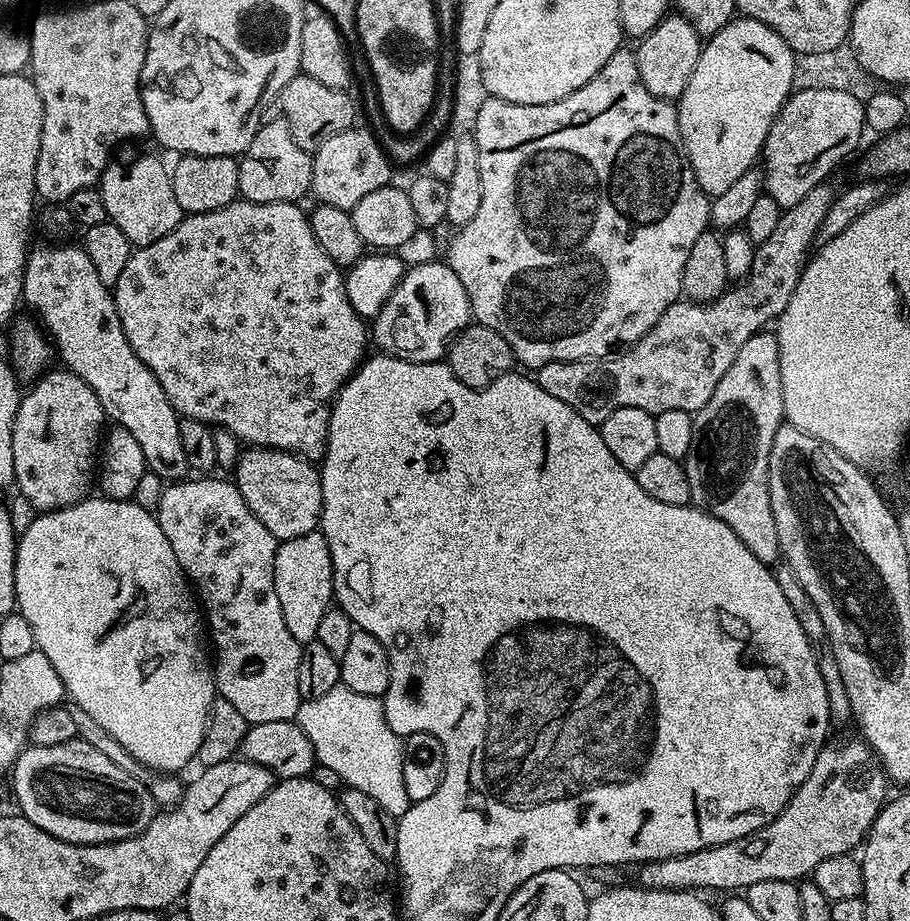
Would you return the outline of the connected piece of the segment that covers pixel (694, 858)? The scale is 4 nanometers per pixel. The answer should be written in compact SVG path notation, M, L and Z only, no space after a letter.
M855 739L844 740L841 744L825 743L814 762L814 770L810 770L810 778L806 778L806 782L796 787L796 793L792 795L788 805L769 824L762 826L757 832L751 832L742 838L713 848L703 848L694 854L665 860L649 860L648 863L639 865L639 887L660 888L663 892L717 888L720 894L732 894L737 890L747 890L750 886L754 886L754 882L767 880L800 882L811 877L818 862L826 862L826 858L838 858L855 853L863 845L872 823L876 820L876 815L884 807L886 797L889 795L888 788L890 789L890 781L880 767L880 761L876 759L876 753L864 743L863 739Z

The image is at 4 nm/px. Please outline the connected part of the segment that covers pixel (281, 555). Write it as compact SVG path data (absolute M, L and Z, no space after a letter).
M317 530L310 534L302 534L302 538L290 538L277 543L274 554L274 590L278 593L278 603L282 605L282 618L286 618L286 626L290 629L290 634L294 634L294 638L302 646L310 643L318 634L322 614L326 614L326 610L334 604L332 559L330 558L330 546L323 532Z

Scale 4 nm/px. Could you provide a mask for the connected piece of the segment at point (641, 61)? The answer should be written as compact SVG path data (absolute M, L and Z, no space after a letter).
M669 14L664 17L650 34L646 34L635 45L634 51L638 62L638 74L642 74L642 84L650 94L663 100L679 101L686 90L686 82L690 82L690 74L694 74L694 66L698 66L702 38L694 30L694 26L685 16Z

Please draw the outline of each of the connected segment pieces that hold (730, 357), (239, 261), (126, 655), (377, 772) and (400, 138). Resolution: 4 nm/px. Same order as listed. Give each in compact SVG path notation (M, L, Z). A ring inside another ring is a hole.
M825 182L814 186L814 190L810 190L810 194L802 198L802 202L781 211L778 227L774 229L774 234L770 234L770 238L766 238L766 242L756 245L754 266L750 266L750 274L737 283L740 284L737 288L729 287L711 302L671 304L666 314L658 318L658 322L642 339L637 340L627 350L616 354L621 356L546 362L546 366L535 369L534 379L538 386L542 386L546 394L559 398L561 402L566 402L566 406L578 410L578 414L582 414L586 422L597 426L606 418L610 418L614 410L622 410L626 406L634 406L638 410L646 410L653 414L666 410L686 410L693 414L699 412L702 406L706 406L706 402L710 402L710 394L714 394L718 382L722 382L722 374L726 374L726 370L730 370L730 365L734 363L734 358L738 358L738 350L746 346L751 336L779 320L782 310L786 310L800 277L805 275L810 259L807 248L814 244L818 230L822 226L822 218L826 218L832 205L834 191L832 192L830 185L831 183Z
M239 198L218 210L209 212L193 212L185 215L166 238L158 238L158 242L150 242L150 246L142 246L133 251L130 262L122 269L118 282L114 285L112 297L118 310L118 318L122 318L122 330L126 330L126 338L146 362L146 366L162 382L162 390L166 390L166 398L170 398L170 406L186 420L197 420L216 428L230 430L241 442L257 448L277 448L283 452L295 452L306 460L319 462L324 458L328 445L328 423L332 413L332 402L340 392L340 387L352 377L365 359L364 347L369 347L370 332L366 327L365 317L358 315L346 294L344 285L345 273L318 246L318 238L314 238L314 230L308 221L309 213L300 209L299 203L270 202L255 204Z
M103 494L89 495L87 500L59 508L57 512L41 512L30 522L26 531L19 533L16 542L16 569L14 570L14 586L16 587L16 607L30 622L30 630L34 630L36 651L50 658L50 666L58 670L58 678L62 678L67 699L76 704L94 722L98 722L105 730L114 734L114 739L138 762L155 772L169 774L179 773L188 763L196 760L198 746L202 746L202 738L206 734L208 715L212 709L212 701L217 699L214 664L210 659L210 644L206 639L206 620L198 607L194 589L188 582L182 566L178 566L178 558L174 558L174 549L162 534L162 526L153 513L138 506L135 499L111 500Z
M339 683L322 698L303 701L295 721L310 738L318 763L330 766L347 787L370 794L391 816L406 814L410 801L402 783L404 742L390 730L381 697L357 694Z
M454 51L451 56L439 56L439 79L436 82L436 94L435 100L432 103L430 113L430 124L432 122L432 128L429 126L421 126L414 132L409 132L407 135L400 135L399 132L395 132L389 127L389 124L384 118L383 108L380 105L380 100L377 96L376 86L373 83L373 76L371 72L371 66L368 65L368 60L365 55L357 54L351 57L350 63L354 73L355 83L360 83L360 96L362 101L362 112L368 115L368 120L373 124L371 127L375 129L374 135L377 140L380 141L380 147L384 149L384 153L388 155L389 161L393 165L399 166L399 164L412 164L419 161L421 158L427 156L428 149L433 148L440 140L440 137L445 135L449 131L448 123L452 120L452 107L456 104L456 65L458 64L458 56Z

